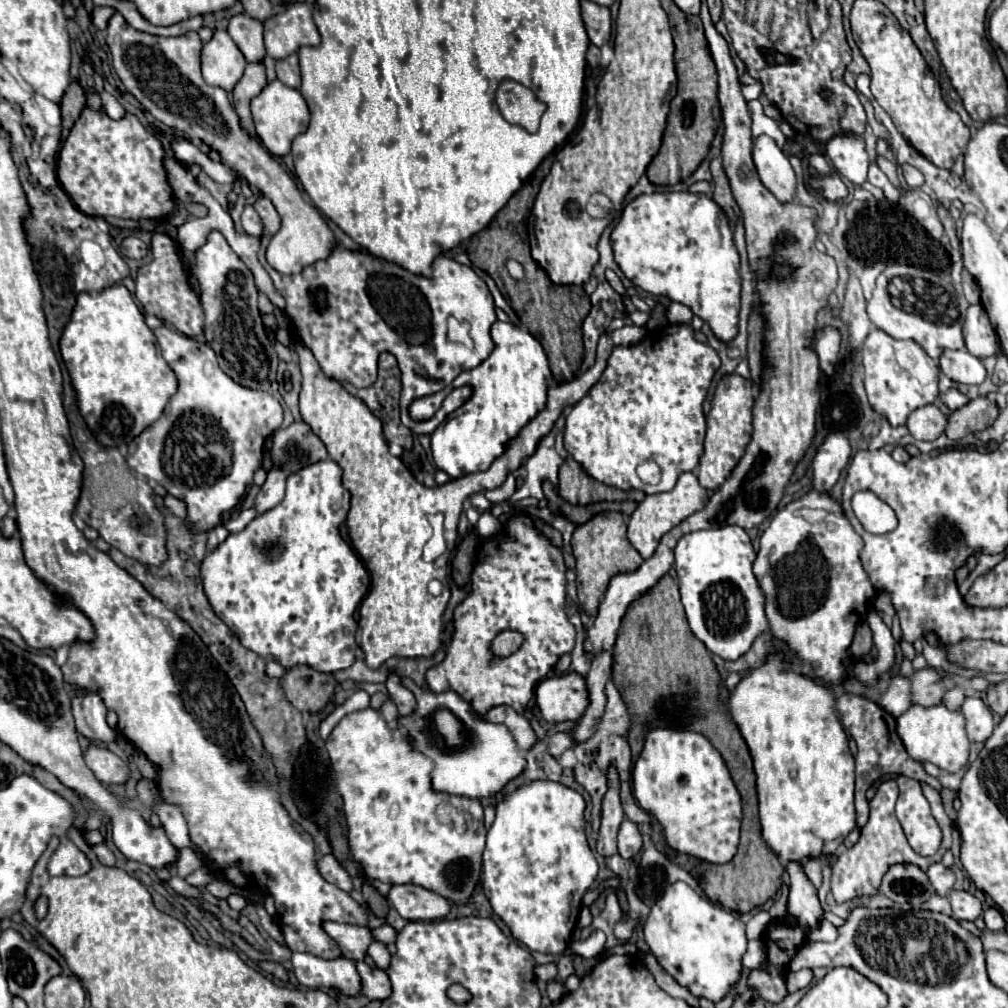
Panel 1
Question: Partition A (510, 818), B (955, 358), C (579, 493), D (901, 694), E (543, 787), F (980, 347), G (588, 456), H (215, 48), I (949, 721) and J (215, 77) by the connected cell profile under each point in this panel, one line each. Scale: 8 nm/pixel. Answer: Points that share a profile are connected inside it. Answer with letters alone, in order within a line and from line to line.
A E
B
C
D
F
G
H J
I

